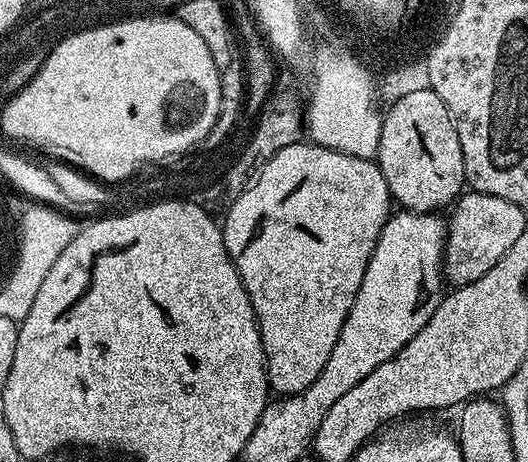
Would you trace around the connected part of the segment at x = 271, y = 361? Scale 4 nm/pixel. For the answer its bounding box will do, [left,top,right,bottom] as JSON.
[221,142,391,396]

